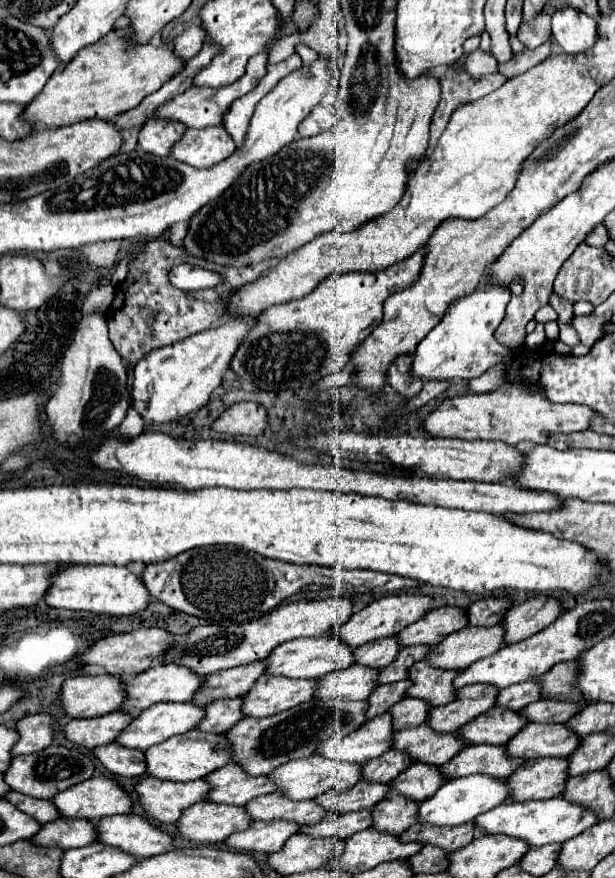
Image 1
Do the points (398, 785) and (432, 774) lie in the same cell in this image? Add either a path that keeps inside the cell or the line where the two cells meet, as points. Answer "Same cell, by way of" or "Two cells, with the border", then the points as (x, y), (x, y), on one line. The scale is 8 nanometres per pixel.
Same cell, by way of (424, 792)

